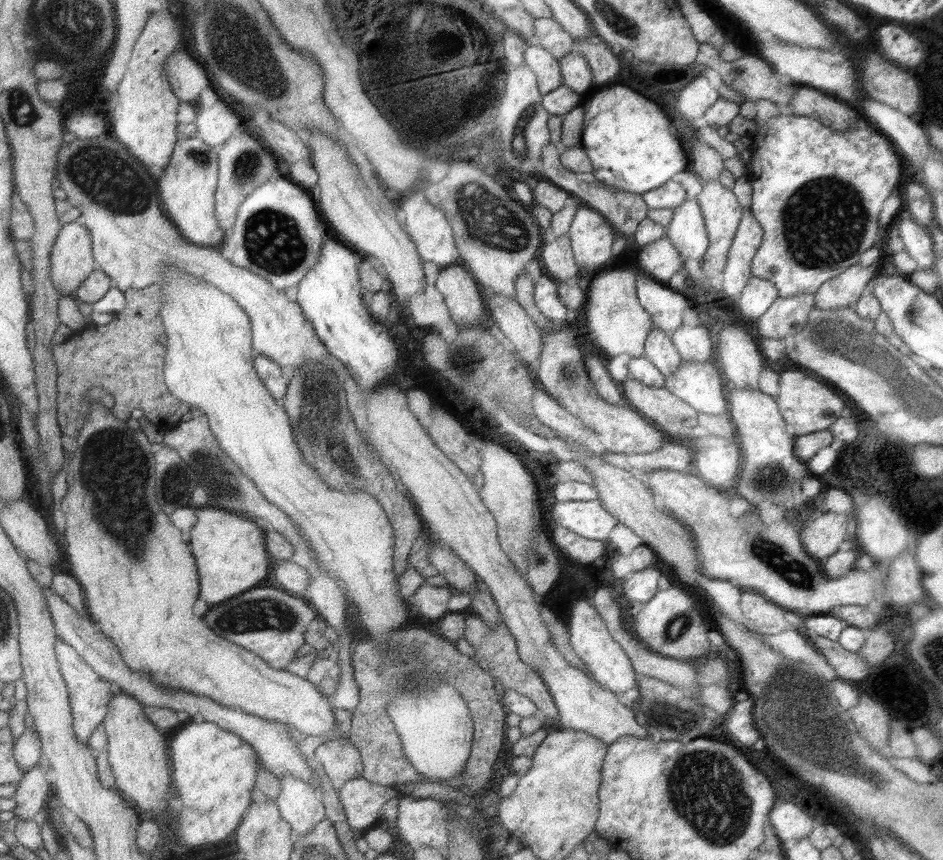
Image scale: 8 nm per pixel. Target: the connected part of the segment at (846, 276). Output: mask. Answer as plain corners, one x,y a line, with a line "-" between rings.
853,264
851,268
843,270
841,274
833,276
831,280
821,284
821,288
813,294
815,308
821,308
821,310
851,308
851,310
855,310
857,300
861,298
863,290
875,276
877,276
875,266

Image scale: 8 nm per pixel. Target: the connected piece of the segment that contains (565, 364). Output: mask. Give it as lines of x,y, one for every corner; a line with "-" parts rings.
561,328
551,334
541,332
541,342
543,342
543,348
539,354
539,364
533,366
535,384
541,386
543,392
551,396
567,414
575,416
583,426
587,426
607,454
625,454
625,456
647,454
665,446
663,430
657,428
653,422
639,416
631,406
615,408
605,404
595,394
593,384
581,360
581,352
575,346
571,346
573,342
567,338
567,334

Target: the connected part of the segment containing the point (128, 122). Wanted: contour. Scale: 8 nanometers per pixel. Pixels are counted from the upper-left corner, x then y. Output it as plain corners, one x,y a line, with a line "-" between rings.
155,12
149,16
137,44
133,46
131,60
127,62
125,74
117,86
117,106
111,116
111,132
117,142
121,142
141,164
163,168
167,166
171,152
177,144
177,96
165,74
165,62
175,54
181,42
181,24
173,20
169,12

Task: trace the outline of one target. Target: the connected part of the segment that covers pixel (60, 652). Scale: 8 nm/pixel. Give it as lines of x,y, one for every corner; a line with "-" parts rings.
57,638
57,642
55,642
55,656
57,656
59,672
67,684
67,692
69,692
69,706
71,706
71,716
73,716
75,738
79,744
89,744
91,734
105,720
107,706
109,706
111,698
115,696
117,688
115,688
115,684
111,684
109,680
105,680
97,672
93,672
93,668
83,662
83,658
77,654
77,650
71,648
69,644
65,644
61,638

